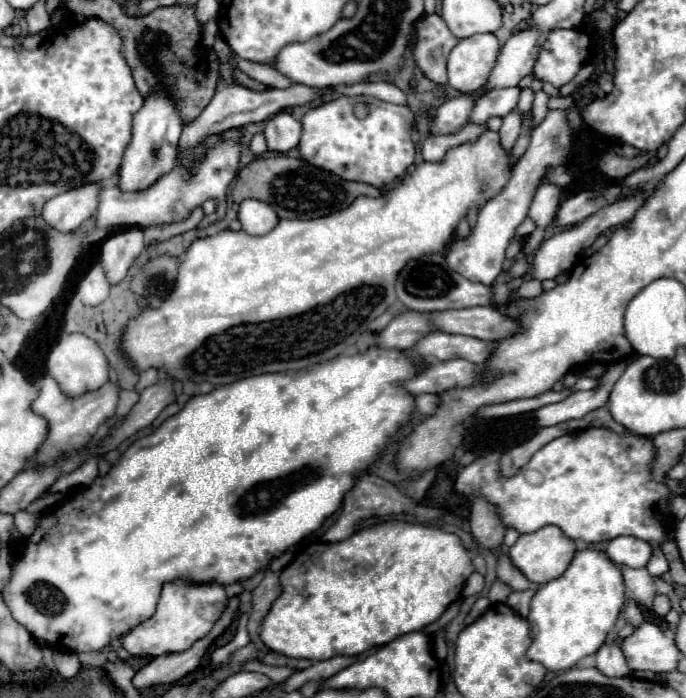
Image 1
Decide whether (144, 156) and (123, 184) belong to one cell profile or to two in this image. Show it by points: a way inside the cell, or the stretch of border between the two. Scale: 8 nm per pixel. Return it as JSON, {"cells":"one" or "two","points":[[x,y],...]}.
{"cells":"one","points":[[132,169]]}

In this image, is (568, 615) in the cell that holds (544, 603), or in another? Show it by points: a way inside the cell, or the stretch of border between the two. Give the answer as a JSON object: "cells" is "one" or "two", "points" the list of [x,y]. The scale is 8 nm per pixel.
{"cells":"one","points":[[551,592],[557,610]]}

